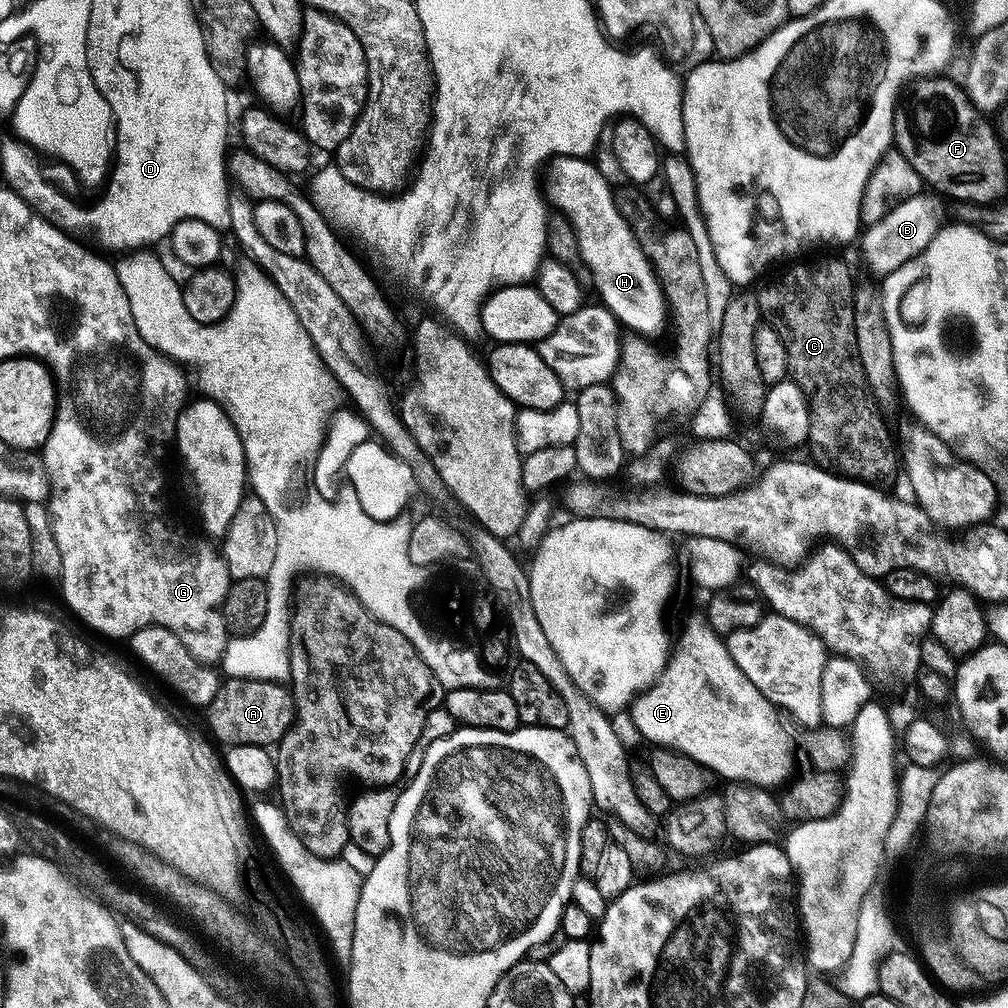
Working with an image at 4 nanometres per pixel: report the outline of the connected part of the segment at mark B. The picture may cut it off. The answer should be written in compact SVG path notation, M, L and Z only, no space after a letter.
M921 194L906 198L906 202L896 206L886 218L882 218L882 222L869 224L863 229L858 245L860 244L867 262L874 271L880 272L879 274L887 274L898 270L898 266L922 254L922 250L926 250L926 246L930 246L932 239L940 233L942 227L940 203L942 200L939 195L928 195L932 196Z

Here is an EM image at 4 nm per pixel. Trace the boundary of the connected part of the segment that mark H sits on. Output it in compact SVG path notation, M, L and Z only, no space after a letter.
M559 156L553 159L546 168L546 200L559 215L567 216L574 226L578 238L580 258L585 267L592 271L591 287L596 287L599 303L609 308L629 333L639 334L644 338L656 336L664 328L664 319L669 319L670 311L665 303L665 296L649 253L644 253L641 241L632 232L631 226L619 212L617 197L608 185L608 180L592 165L591 159L583 156Z

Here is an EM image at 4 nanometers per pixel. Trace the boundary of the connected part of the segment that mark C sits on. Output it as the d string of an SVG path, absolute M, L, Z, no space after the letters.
M816 260L813 264L796 264L788 268L777 280L772 280L764 289L756 292L761 317L782 338L786 346L788 376L808 399L810 430L808 440L821 448L830 459L836 460L835 467L849 478L876 482L898 468L898 448L894 436L888 433L888 424L876 405L874 389L868 384L858 358L858 342L854 338L854 310L852 309L852 272L840 260Z

